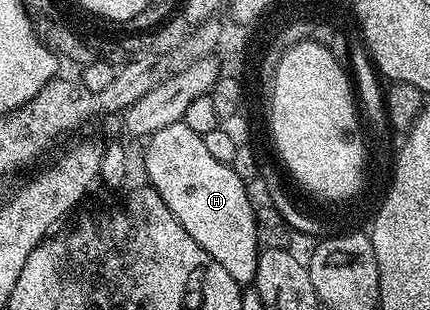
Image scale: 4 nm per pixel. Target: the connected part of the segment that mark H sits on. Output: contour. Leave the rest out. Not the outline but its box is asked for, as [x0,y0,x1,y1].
[145,120,260,286]

